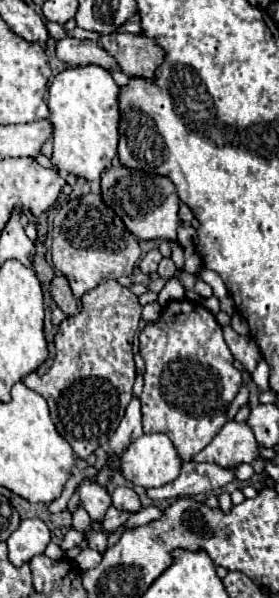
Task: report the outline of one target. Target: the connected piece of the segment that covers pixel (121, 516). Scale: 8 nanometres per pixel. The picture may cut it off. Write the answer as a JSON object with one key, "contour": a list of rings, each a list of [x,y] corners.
{"contour":[[[110,507],[108,513],[106,513],[106,517],[104,517],[104,521],[102,521],[102,527],[110,533],[110,531],[118,529],[118,527],[128,519],[128,517],[130,517],[128,511],[118,511],[116,507]]]}

